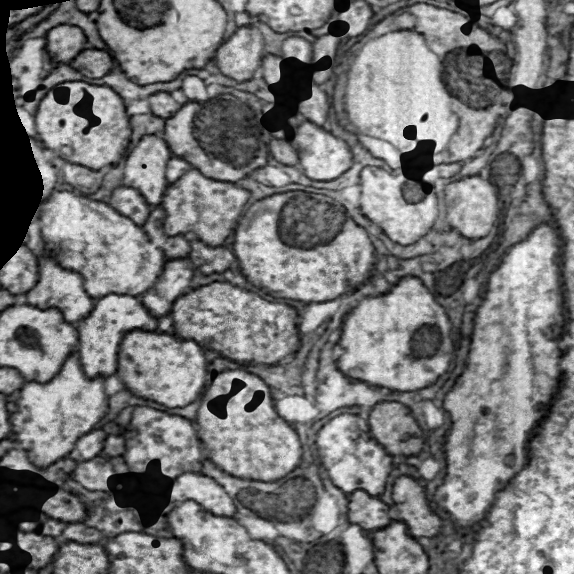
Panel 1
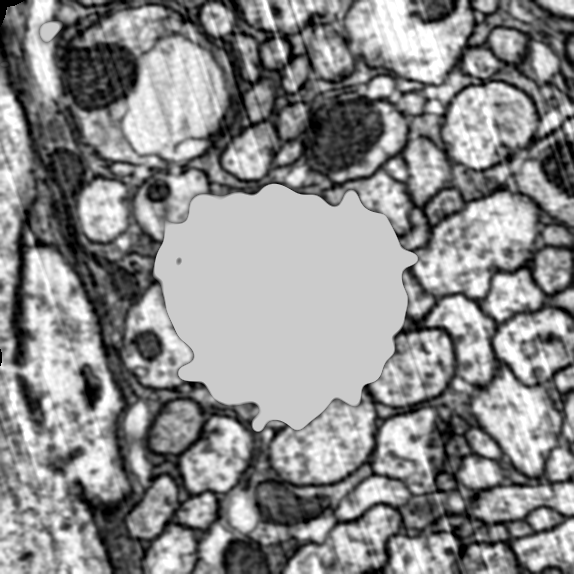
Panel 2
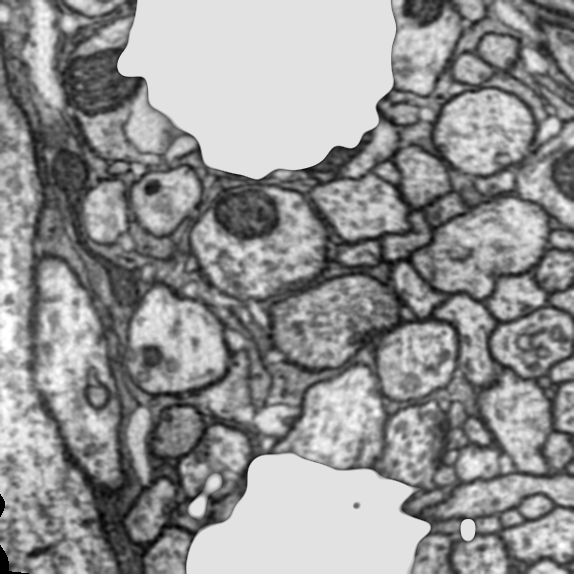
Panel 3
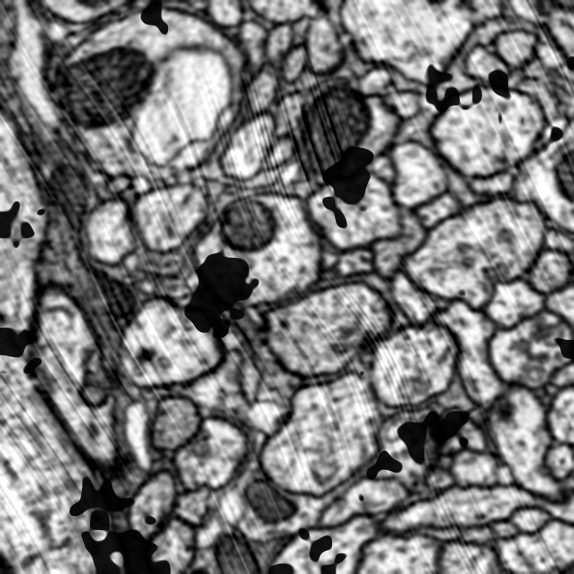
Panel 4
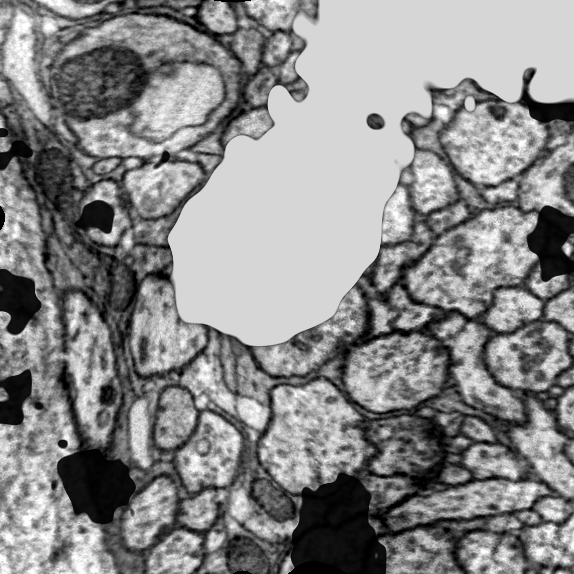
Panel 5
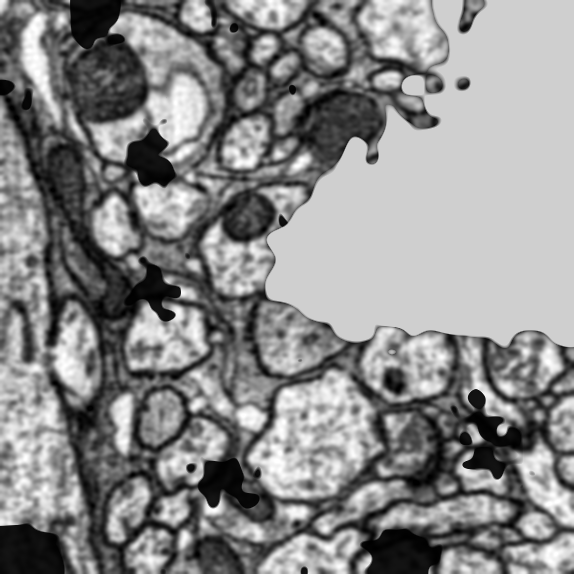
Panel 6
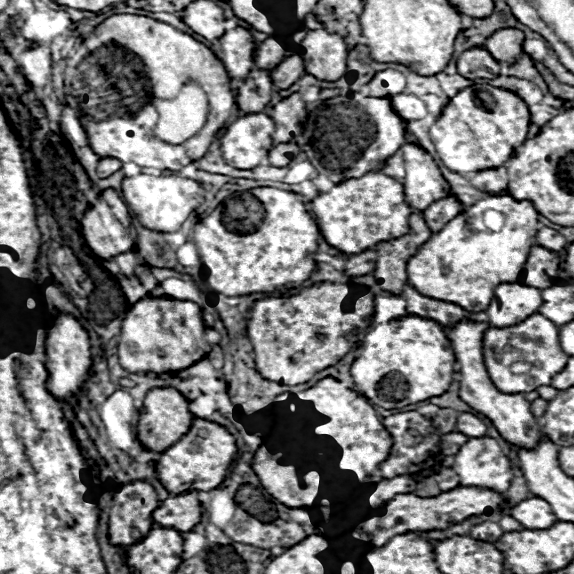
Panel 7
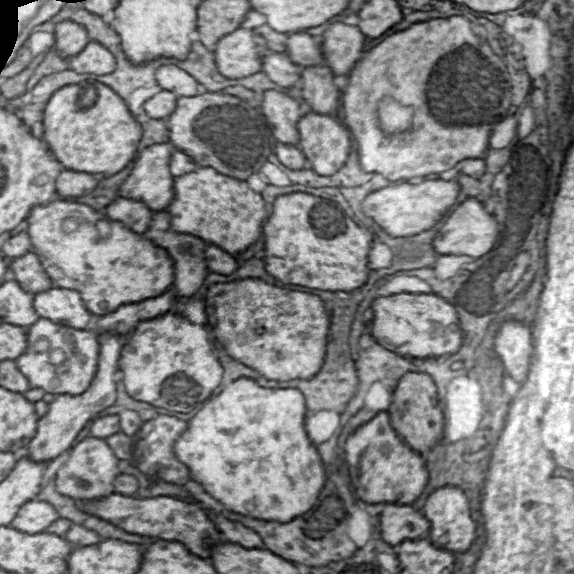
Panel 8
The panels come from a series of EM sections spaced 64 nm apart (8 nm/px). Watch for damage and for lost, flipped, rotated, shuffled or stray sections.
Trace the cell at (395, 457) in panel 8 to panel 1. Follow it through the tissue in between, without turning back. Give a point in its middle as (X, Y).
(353, 461)

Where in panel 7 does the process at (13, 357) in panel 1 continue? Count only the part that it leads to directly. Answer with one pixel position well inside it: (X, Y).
(538, 340)

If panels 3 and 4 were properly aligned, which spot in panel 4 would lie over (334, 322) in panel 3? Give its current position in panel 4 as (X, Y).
(331, 329)

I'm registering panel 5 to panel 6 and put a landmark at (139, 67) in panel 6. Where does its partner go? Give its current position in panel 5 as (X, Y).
(142, 70)

